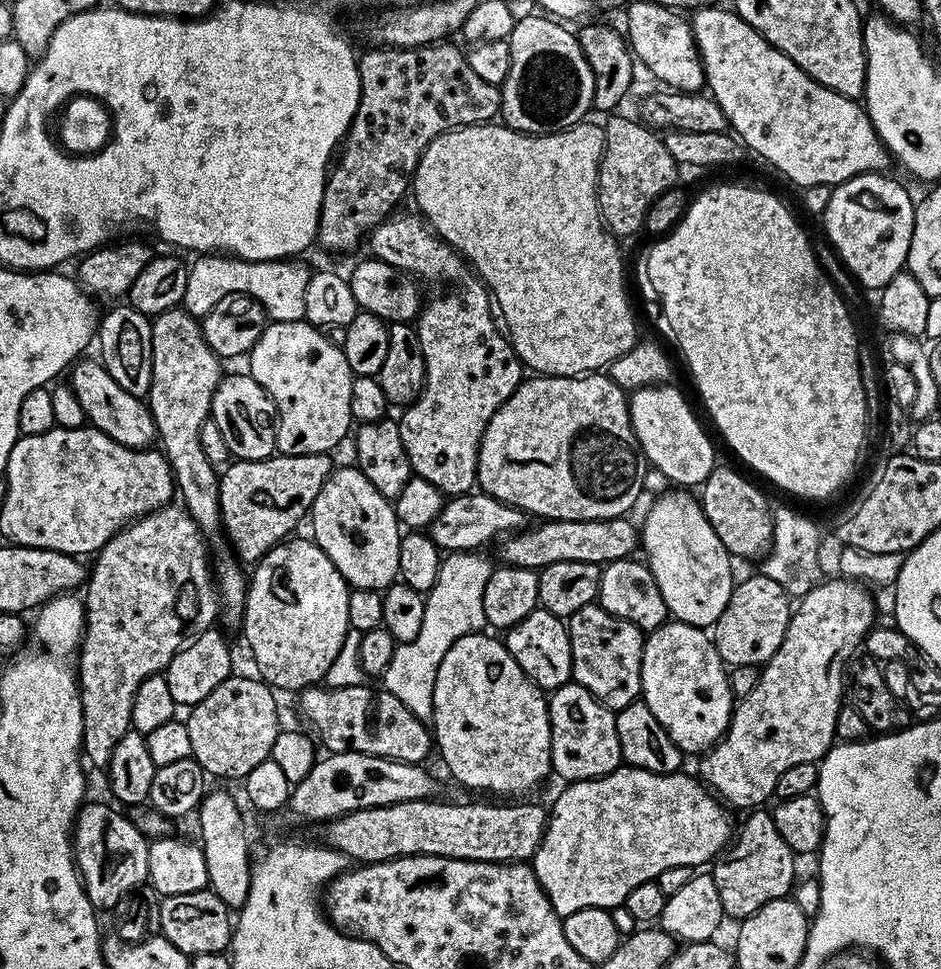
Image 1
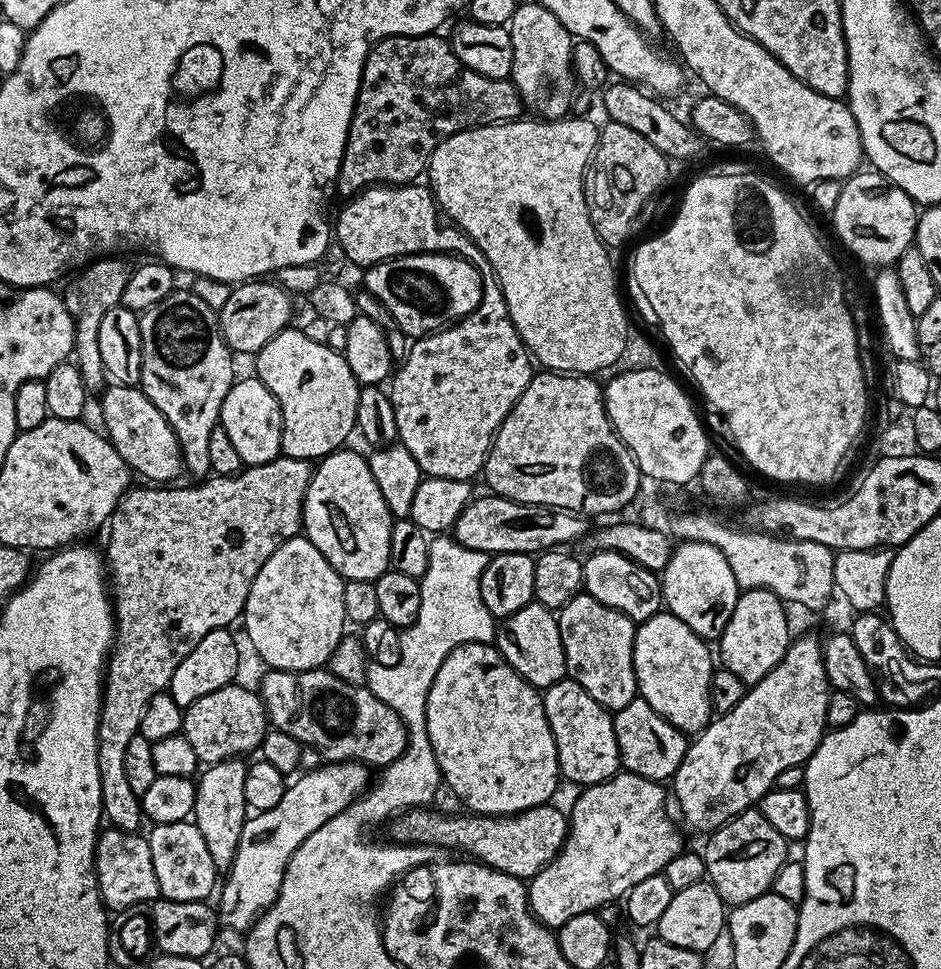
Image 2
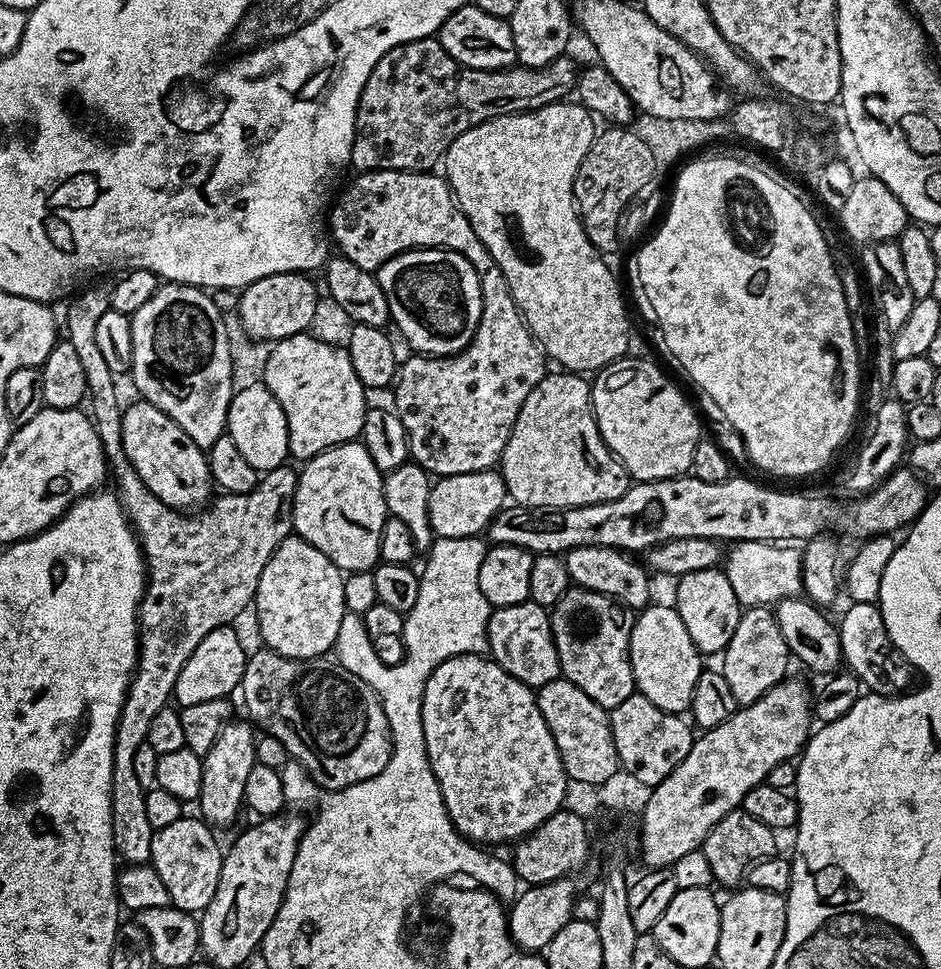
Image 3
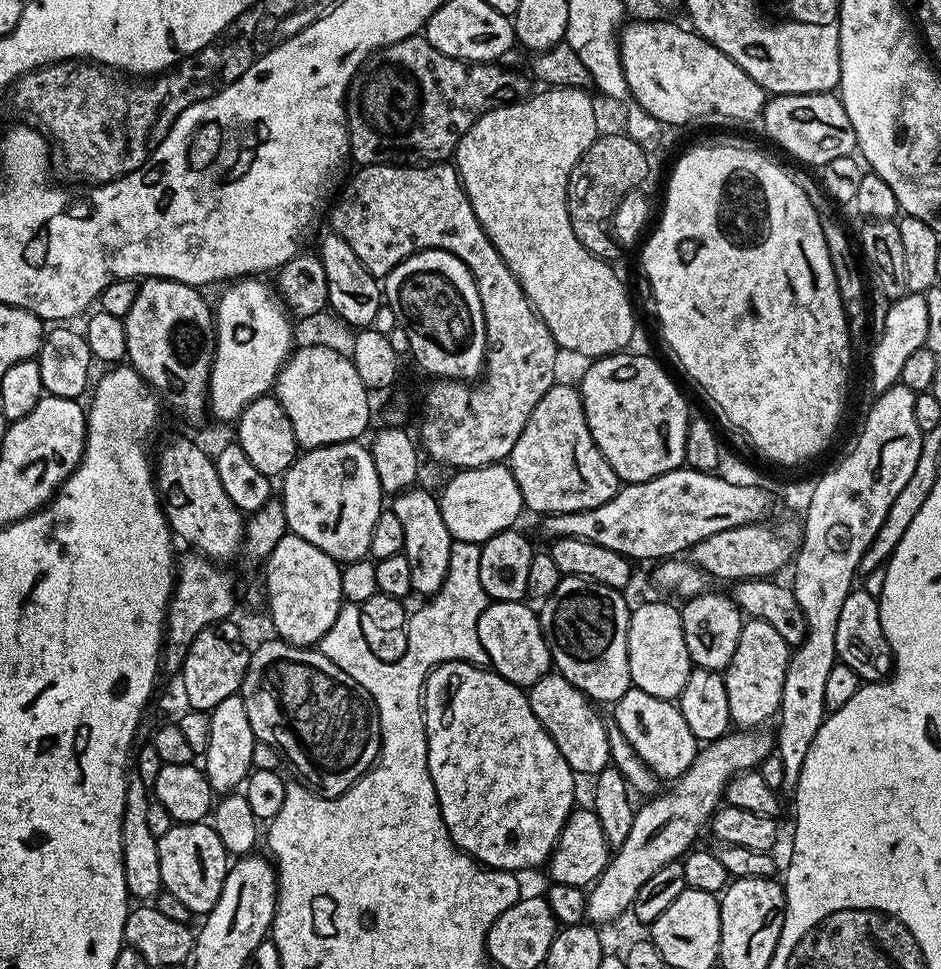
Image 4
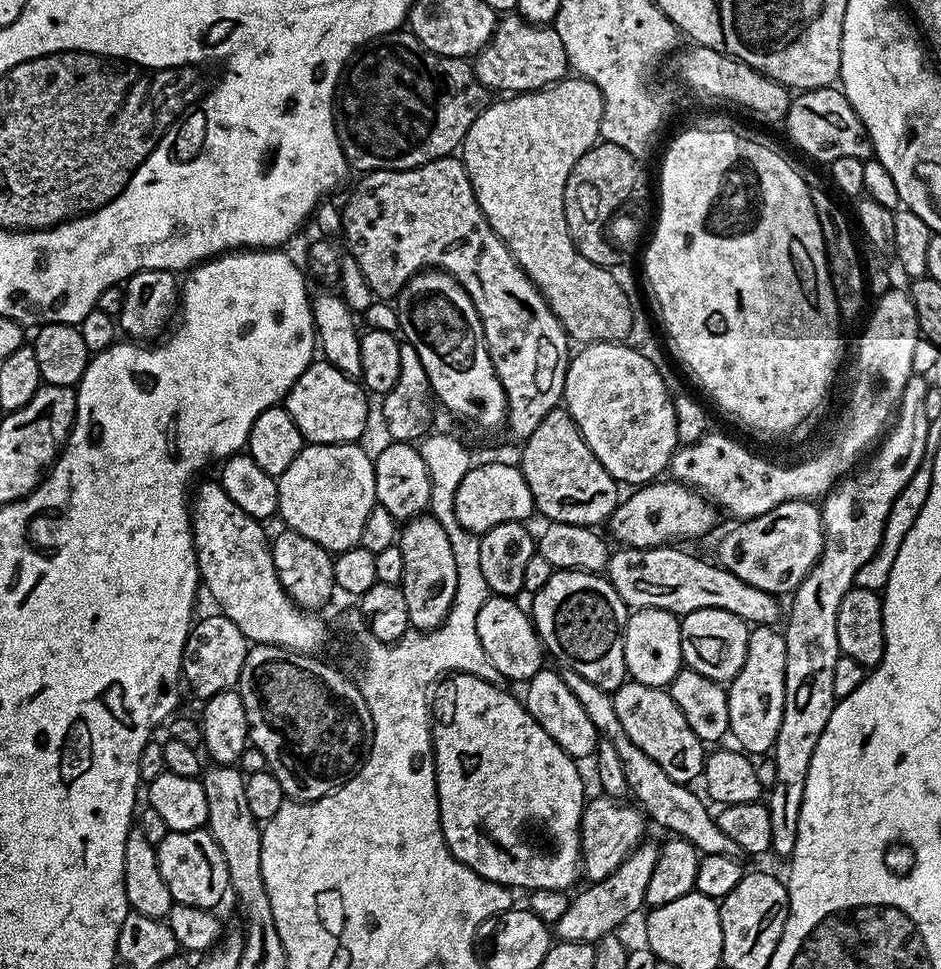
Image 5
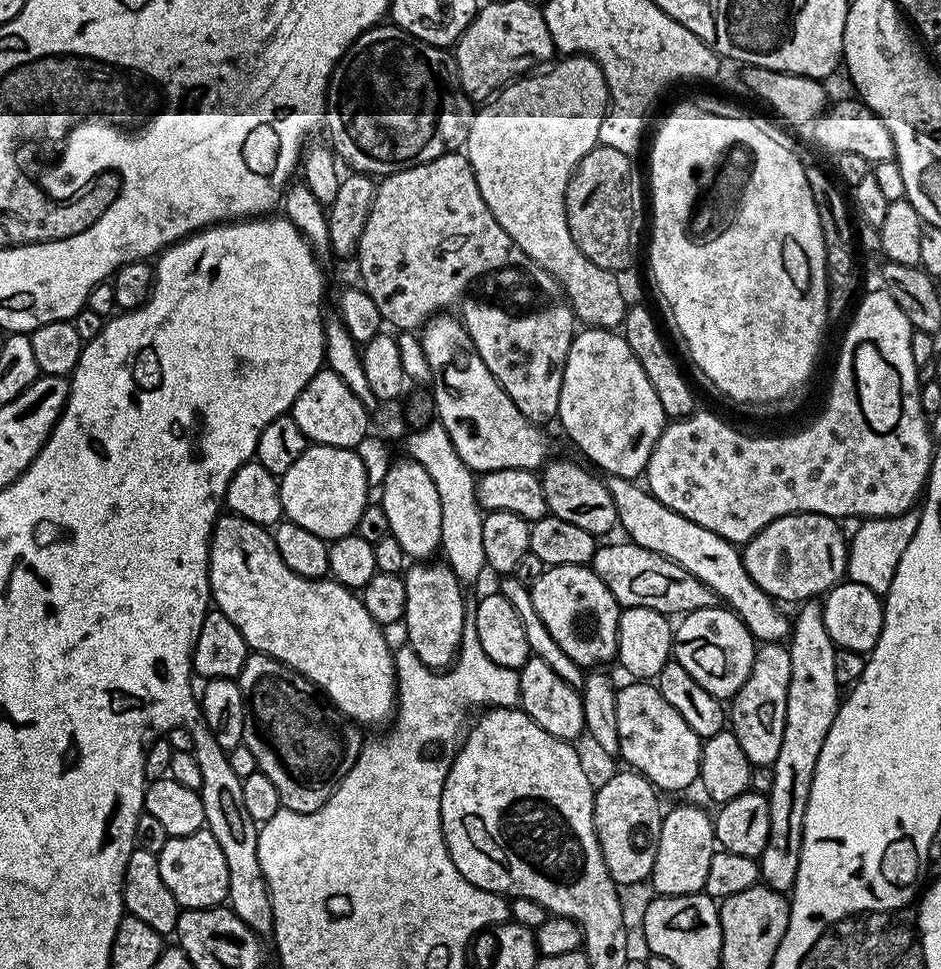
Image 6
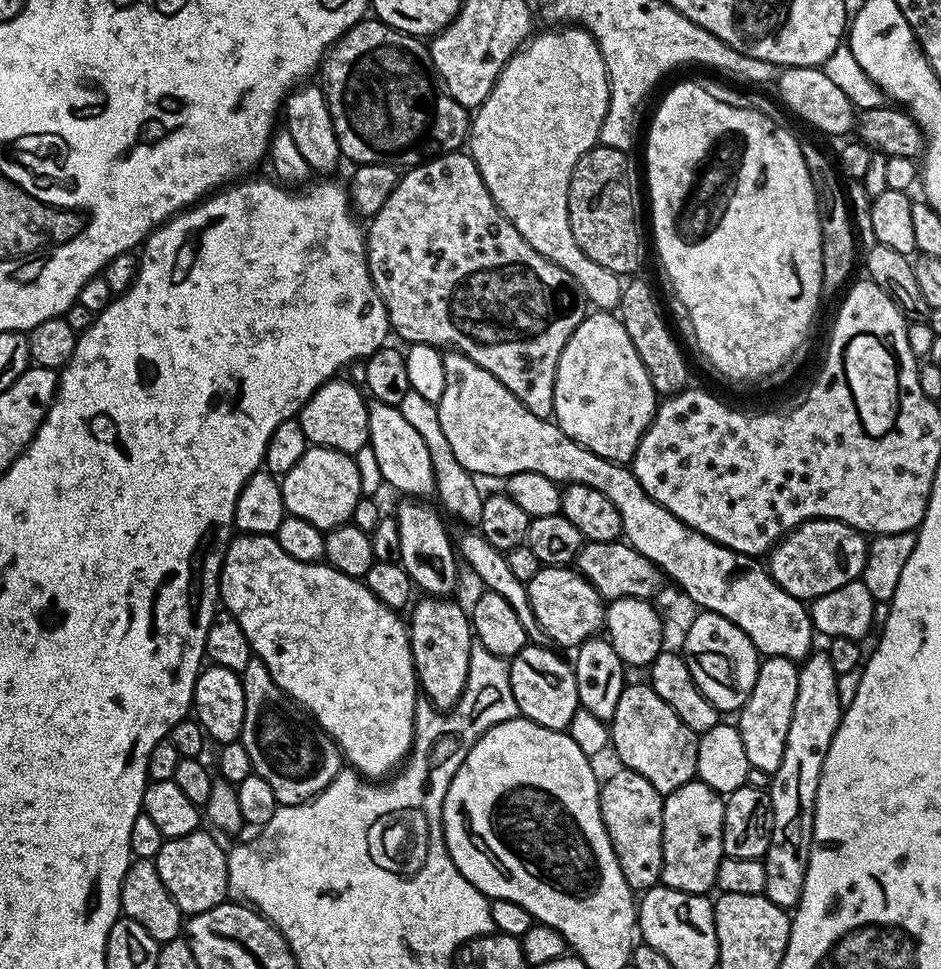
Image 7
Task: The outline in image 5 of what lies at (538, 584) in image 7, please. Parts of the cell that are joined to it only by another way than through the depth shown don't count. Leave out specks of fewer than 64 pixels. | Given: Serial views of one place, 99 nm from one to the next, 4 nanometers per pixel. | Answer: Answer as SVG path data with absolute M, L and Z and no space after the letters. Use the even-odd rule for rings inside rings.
M553 571L550 582L542 586L531 597L530 615L544 645L547 655L552 656L560 666L574 670L574 674L582 674L586 682L594 682L598 690L609 694L617 692L626 682L628 667L624 657L624 626L628 622L630 609L622 602L622 598L614 590L614 586L603 575L595 572L561 572Z

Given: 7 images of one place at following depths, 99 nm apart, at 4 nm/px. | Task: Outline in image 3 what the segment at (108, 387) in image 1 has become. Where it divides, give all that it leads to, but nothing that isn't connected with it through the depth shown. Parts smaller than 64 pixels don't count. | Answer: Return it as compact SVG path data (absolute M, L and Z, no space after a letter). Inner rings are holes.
M143 398L137 401L137 404L123 409L121 434L124 457L132 463L138 478L142 478L144 485L166 502L166 506L177 510L203 509L214 492L205 449L199 448L194 438L190 438L178 422L162 414L158 406Z

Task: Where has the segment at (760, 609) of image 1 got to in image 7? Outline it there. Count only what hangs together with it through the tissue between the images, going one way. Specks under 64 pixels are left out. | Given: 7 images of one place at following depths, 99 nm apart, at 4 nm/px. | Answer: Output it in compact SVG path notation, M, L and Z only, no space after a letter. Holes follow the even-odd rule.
M770 656L761 659L758 678L754 678L754 690L750 690L750 698L738 713L738 727L746 746L746 758L754 768L769 774L782 766L786 734L790 730L790 718L794 714L794 698L798 698L799 673L797 661L790 658Z

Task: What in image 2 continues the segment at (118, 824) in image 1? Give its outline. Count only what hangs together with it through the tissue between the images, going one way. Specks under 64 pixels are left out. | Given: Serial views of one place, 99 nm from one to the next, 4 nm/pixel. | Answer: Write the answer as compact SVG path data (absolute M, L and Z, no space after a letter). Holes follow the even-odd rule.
M111 826L105 827L96 838L96 881L100 896L104 899L105 909L119 910L135 904L151 905L161 899L158 878L154 878L154 858L150 858L150 846L143 835L123 832Z

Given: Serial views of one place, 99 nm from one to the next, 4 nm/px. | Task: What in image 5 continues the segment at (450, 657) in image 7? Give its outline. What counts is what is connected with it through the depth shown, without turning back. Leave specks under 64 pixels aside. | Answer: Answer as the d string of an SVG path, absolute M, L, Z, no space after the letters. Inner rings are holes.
M428 515L413 516L398 532L404 571L400 588L406 594L410 625L418 632L434 630L444 621L458 586L458 566L454 566L454 550L450 550L450 538L444 524Z

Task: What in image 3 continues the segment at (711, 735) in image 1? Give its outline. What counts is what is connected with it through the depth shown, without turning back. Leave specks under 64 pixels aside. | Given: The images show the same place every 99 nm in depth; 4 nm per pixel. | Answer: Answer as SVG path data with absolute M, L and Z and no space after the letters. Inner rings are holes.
M652 602L633 619L628 657L639 695L650 698L654 706L667 712L684 714L691 709L694 686L702 671L702 654L694 646L675 607Z

